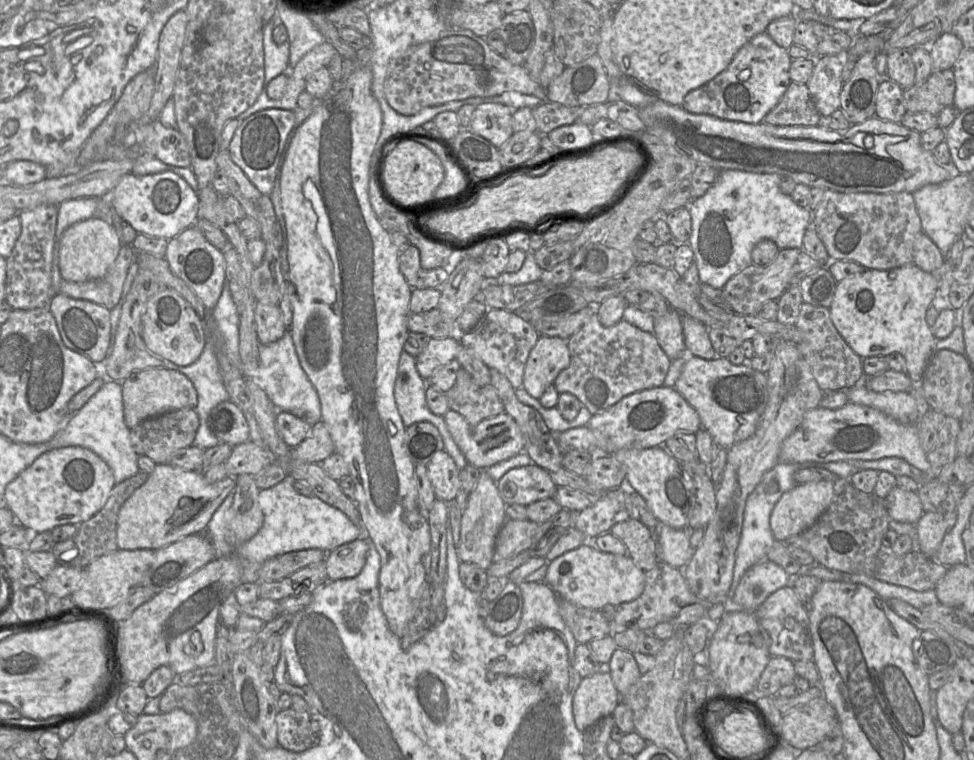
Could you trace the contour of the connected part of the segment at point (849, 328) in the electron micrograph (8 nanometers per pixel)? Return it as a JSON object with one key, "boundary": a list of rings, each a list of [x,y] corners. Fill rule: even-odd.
{"boundary":[[[911,263],[890,270],[867,269],[838,282],[833,301],[829,307],[831,320],[852,350],[861,358],[888,356],[899,352],[906,360],[906,374],[910,380],[921,382],[922,375],[931,356],[937,339],[926,321],[926,313],[937,295],[940,282],[954,265],[945,263],[934,272],[926,272]]]}

